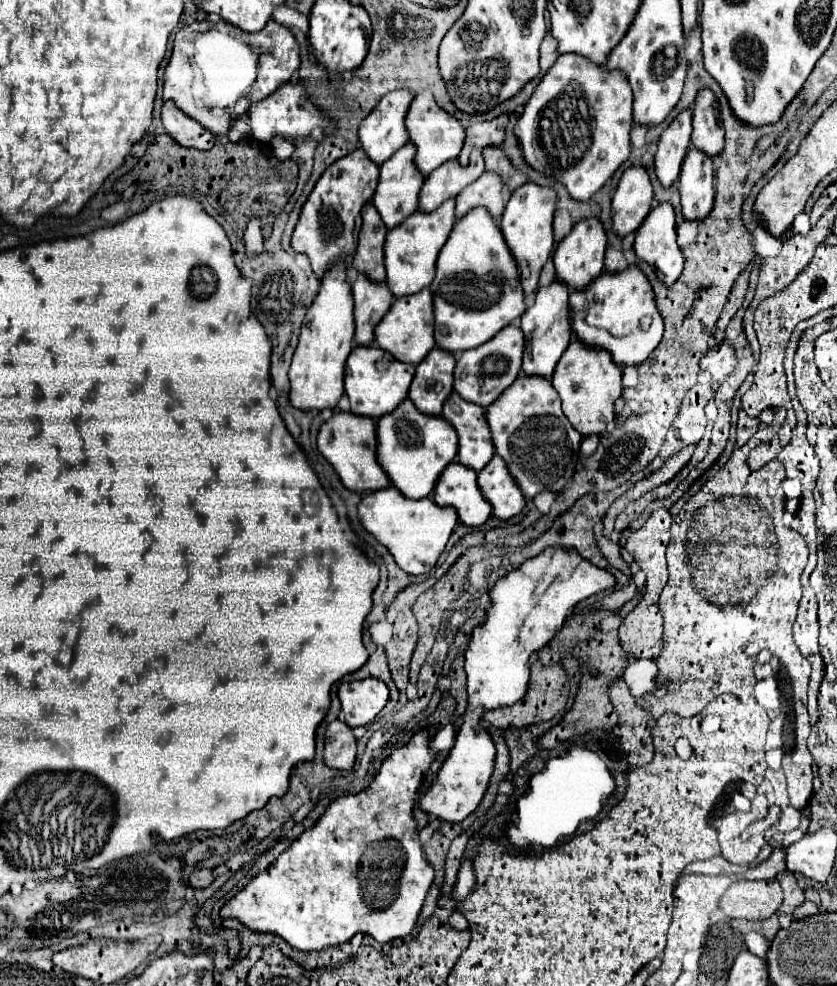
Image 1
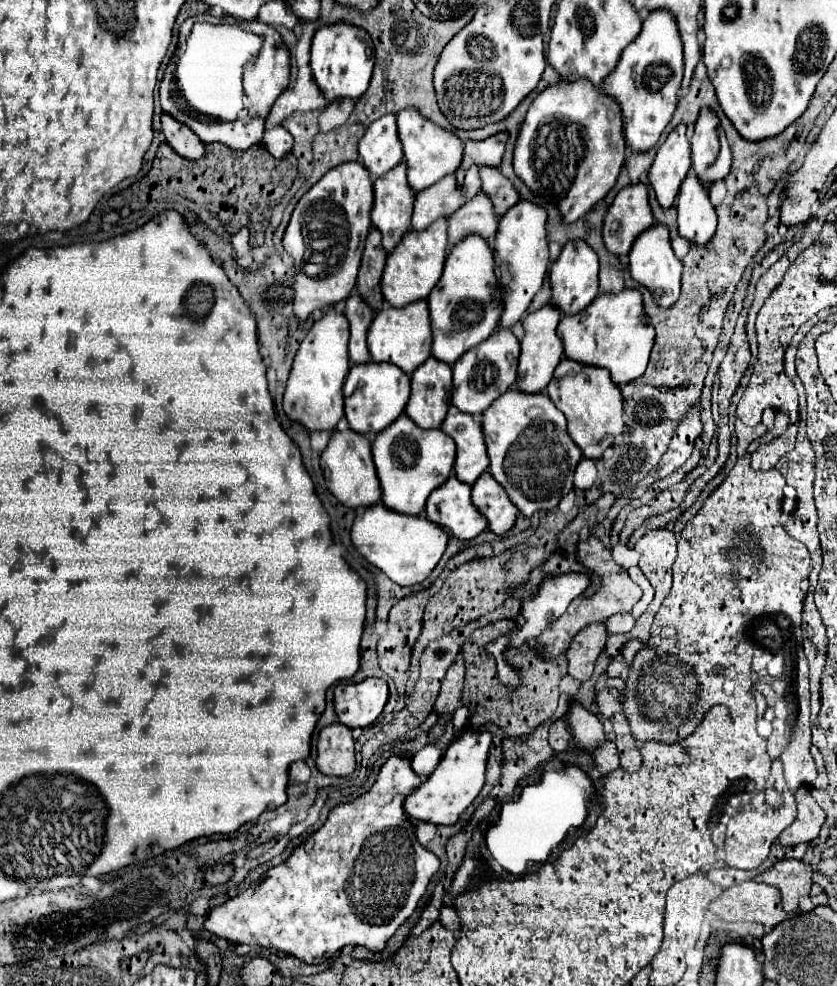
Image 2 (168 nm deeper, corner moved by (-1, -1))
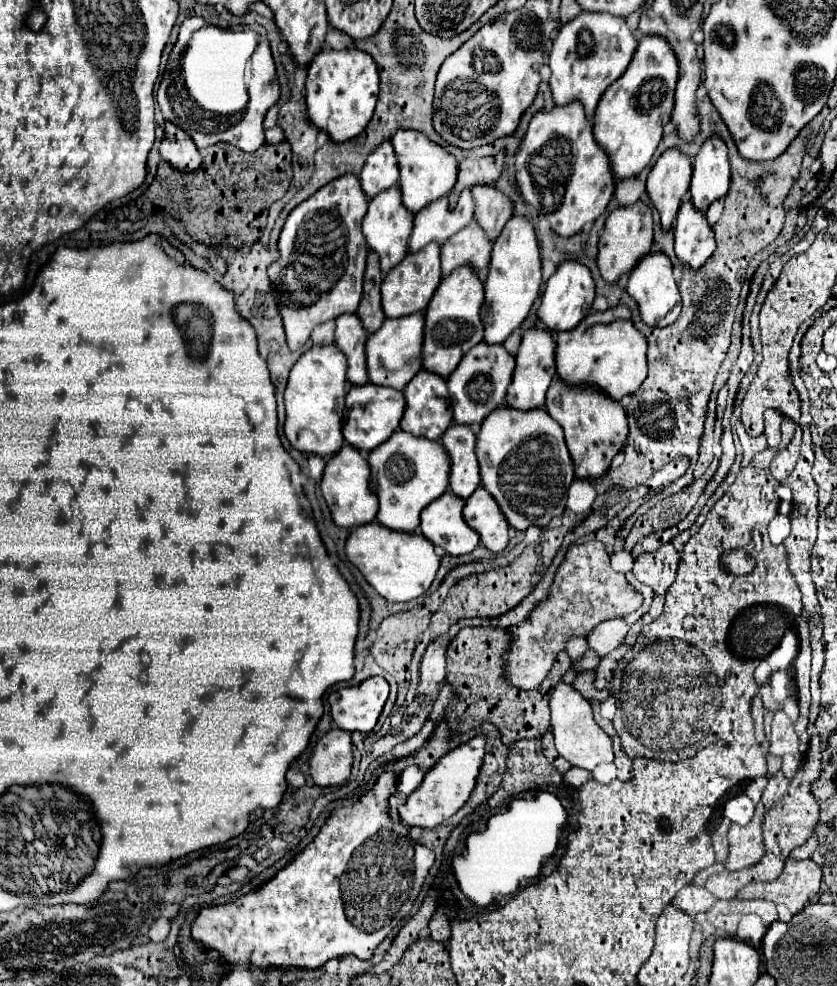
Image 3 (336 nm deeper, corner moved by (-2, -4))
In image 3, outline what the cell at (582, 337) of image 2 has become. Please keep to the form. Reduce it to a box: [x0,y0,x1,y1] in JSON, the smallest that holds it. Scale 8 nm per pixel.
[556,306,648,400]

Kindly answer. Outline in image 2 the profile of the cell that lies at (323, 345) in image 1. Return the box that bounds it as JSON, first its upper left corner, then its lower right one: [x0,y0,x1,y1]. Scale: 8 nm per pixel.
[283,309,349,431]

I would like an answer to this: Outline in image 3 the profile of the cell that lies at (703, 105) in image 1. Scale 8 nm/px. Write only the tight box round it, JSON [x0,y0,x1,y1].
[690,134,730,210]

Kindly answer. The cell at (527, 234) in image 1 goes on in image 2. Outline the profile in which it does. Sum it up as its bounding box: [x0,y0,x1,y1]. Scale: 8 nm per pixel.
[495,199,549,327]

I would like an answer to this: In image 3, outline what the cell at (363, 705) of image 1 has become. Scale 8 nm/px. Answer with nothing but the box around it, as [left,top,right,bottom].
[328,676,388,732]

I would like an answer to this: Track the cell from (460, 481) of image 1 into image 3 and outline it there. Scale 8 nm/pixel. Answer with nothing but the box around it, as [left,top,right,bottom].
[420,492,480,556]

